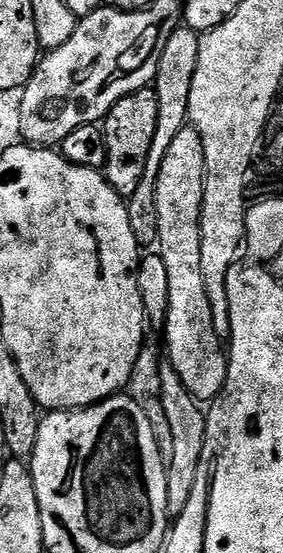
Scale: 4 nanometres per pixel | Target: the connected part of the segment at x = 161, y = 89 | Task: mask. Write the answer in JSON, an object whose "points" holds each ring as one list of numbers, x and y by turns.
{"points":[[177,28,166,40,166,48,162,48,162,56,158,60,158,72,154,89,158,96,158,128,154,132,154,144,150,144,150,160,146,160,146,172,142,172,142,184,134,196,126,200,130,228,134,228,134,236,142,248,157,245,156,233,158,232,158,204,156,203,156,181,158,172,162,168,162,159,174,136,182,132,184,126,189,125,188,109,190,108,190,84,194,84,194,72,198,68,198,48,201,35,195,30]]}

